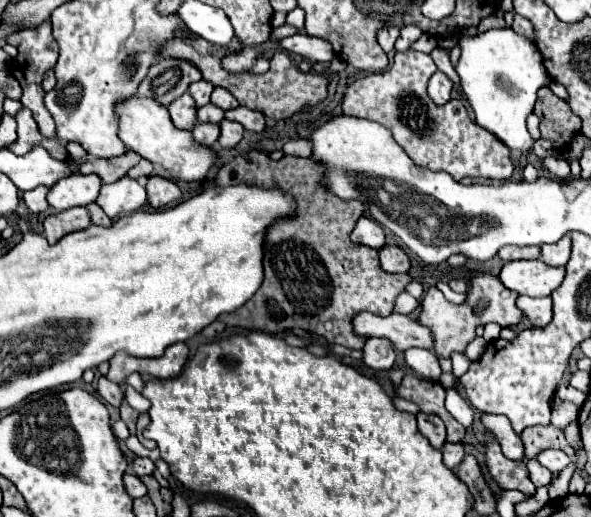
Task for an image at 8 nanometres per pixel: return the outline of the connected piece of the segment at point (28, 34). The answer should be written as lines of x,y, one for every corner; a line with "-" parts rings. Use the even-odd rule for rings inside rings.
50,20
44,21
40,27
34,27
34,29
20,29
20,31
12,33
6,41
18,49
18,55
10,61
8,71
18,79
18,83
22,87
20,103
34,113
34,119
38,121
40,133
44,137
56,137
56,125
54,125
54,119
50,117
50,113
44,109
44,89
40,87
42,75
48,69
52,69
56,65
56,59
58,59
58,43
54,41

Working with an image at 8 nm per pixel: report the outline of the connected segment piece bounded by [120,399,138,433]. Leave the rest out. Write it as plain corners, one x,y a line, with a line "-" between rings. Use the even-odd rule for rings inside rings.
124,399
124,403
120,405
120,417
122,417
122,421
128,425
130,433
136,433
136,419
138,419
138,411
136,411
136,409
132,409
132,407
126,403
126,399

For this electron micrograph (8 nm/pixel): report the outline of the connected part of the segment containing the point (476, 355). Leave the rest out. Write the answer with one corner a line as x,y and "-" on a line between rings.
476,337
465,349
464,354
471,360
477,361
483,355
488,343
483,337

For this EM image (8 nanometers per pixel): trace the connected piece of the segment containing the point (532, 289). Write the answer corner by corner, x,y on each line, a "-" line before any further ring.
540,259
534,261
510,261
502,267
502,283
528,297
548,297
564,279
564,267
546,265

